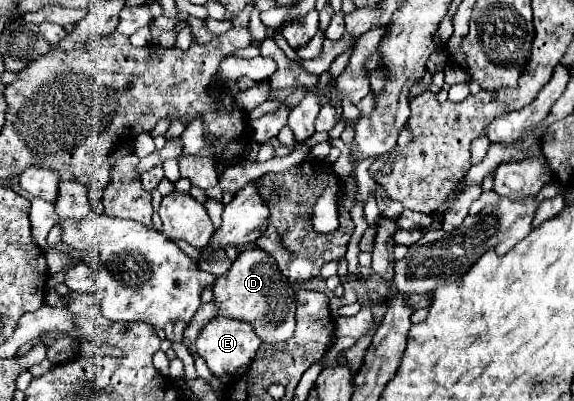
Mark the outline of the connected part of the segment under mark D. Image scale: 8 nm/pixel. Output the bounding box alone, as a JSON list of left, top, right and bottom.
[212,251,296,343]

